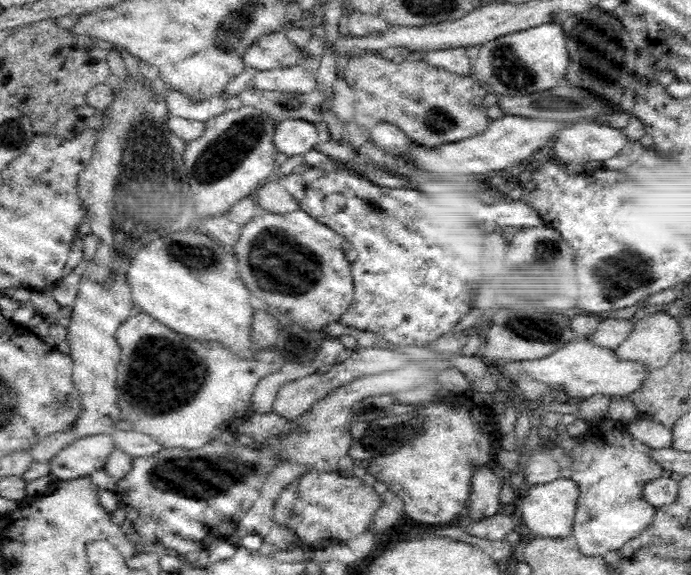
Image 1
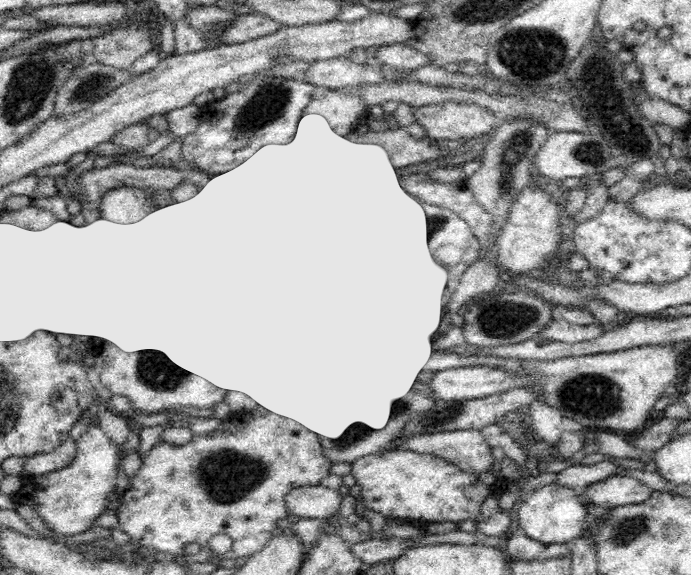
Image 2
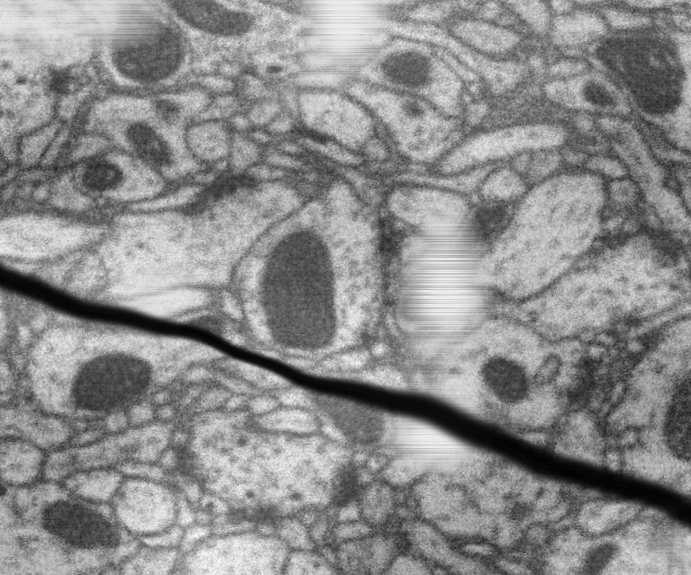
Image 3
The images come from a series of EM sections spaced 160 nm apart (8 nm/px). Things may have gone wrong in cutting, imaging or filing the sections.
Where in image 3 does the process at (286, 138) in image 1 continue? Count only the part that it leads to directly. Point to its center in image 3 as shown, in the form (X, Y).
(327, 113)

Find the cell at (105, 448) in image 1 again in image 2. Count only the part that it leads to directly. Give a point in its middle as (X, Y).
(38, 466)

